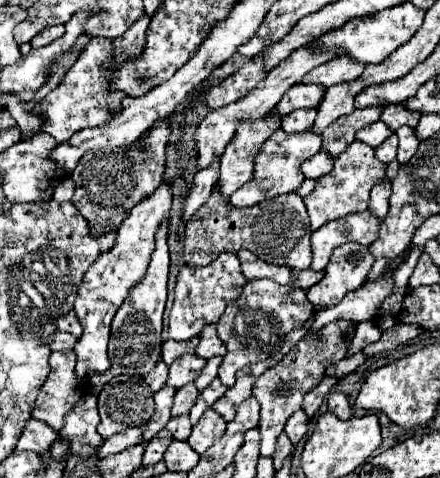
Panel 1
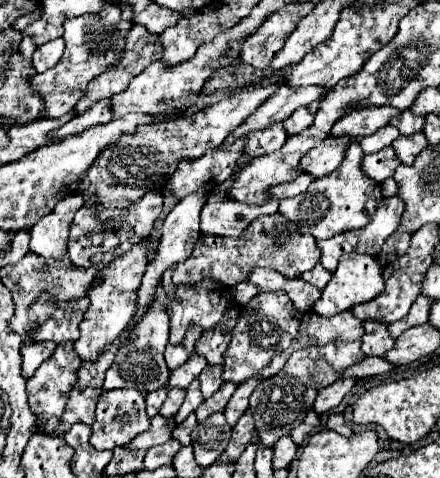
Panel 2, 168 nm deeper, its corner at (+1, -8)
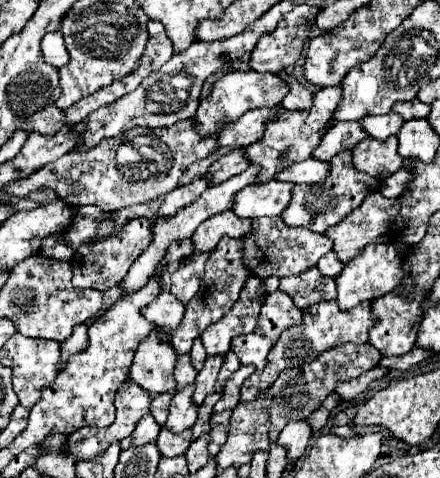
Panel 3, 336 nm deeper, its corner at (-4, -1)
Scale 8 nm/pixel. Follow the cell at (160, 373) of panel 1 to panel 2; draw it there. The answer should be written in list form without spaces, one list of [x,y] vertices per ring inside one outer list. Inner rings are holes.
[[[165,388],[147,394],[147,416],[149,418],[153,418],[155,414],[159,414],[159,408],[165,402],[165,398],[167,398],[167,390]]]

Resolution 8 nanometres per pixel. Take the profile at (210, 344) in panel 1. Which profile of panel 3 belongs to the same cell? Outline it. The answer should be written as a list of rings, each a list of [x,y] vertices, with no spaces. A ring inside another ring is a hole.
[[[250,275],[236,305],[214,325],[210,325],[202,335],[202,343],[208,355],[224,355],[230,351],[230,341],[238,335],[252,333],[262,307],[266,291],[262,289],[262,279]]]

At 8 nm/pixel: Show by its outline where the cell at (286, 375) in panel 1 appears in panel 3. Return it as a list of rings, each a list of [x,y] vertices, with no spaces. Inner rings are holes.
[[[348,343],[348,345],[340,345],[336,349],[328,349],[328,351],[320,353],[320,357],[316,357],[316,361],[312,361],[308,365],[294,367],[294,369],[284,369],[284,373],[280,373],[276,383],[266,389],[268,401],[270,401],[270,407],[268,407],[270,439],[276,441],[280,431],[290,421],[306,419],[312,411],[316,411],[320,407],[320,403],[324,401],[324,397],[334,391],[338,381],[350,381],[350,379],[358,377],[360,373],[376,367],[380,359],[382,359],[382,355],[374,345],[370,345],[370,343],[364,343],[364,345]]]

